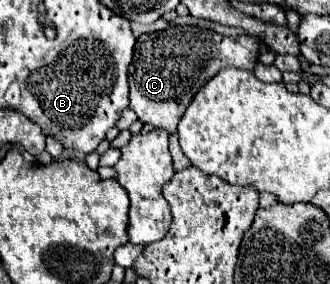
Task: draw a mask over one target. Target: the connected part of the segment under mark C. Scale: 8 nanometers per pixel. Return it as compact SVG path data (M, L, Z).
M178 24L162 32L142 34L134 46L134 58L128 70L130 82L130 108L138 114L142 124L164 128L170 134L176 126L194 94L222 68L242 68L254 72L258 64L258 50L262 42L256 36L222 36L198 26Z

